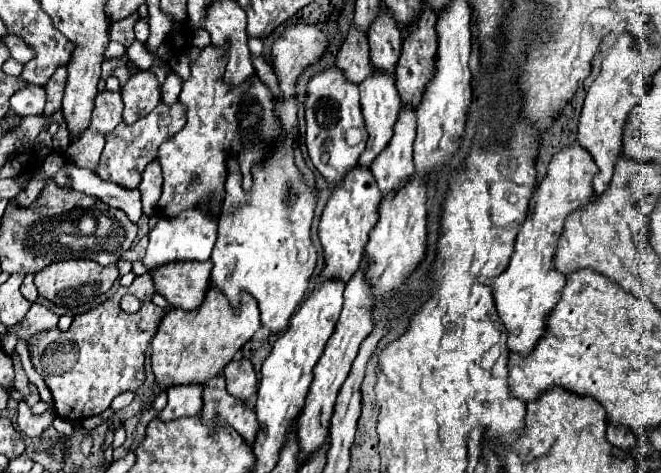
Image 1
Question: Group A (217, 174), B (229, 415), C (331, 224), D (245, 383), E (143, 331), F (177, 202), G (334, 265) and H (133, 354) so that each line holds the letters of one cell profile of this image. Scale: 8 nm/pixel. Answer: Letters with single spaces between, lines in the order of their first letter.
A F
B
C G
D
E H

